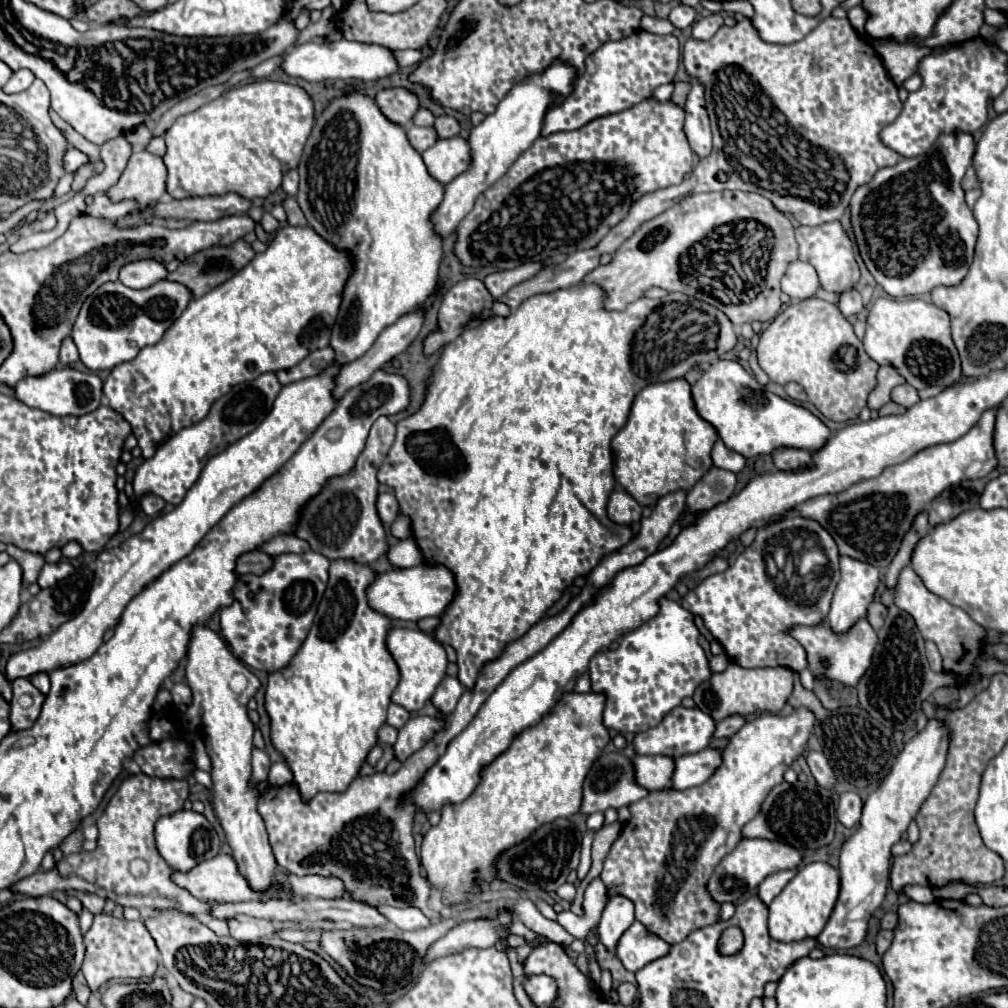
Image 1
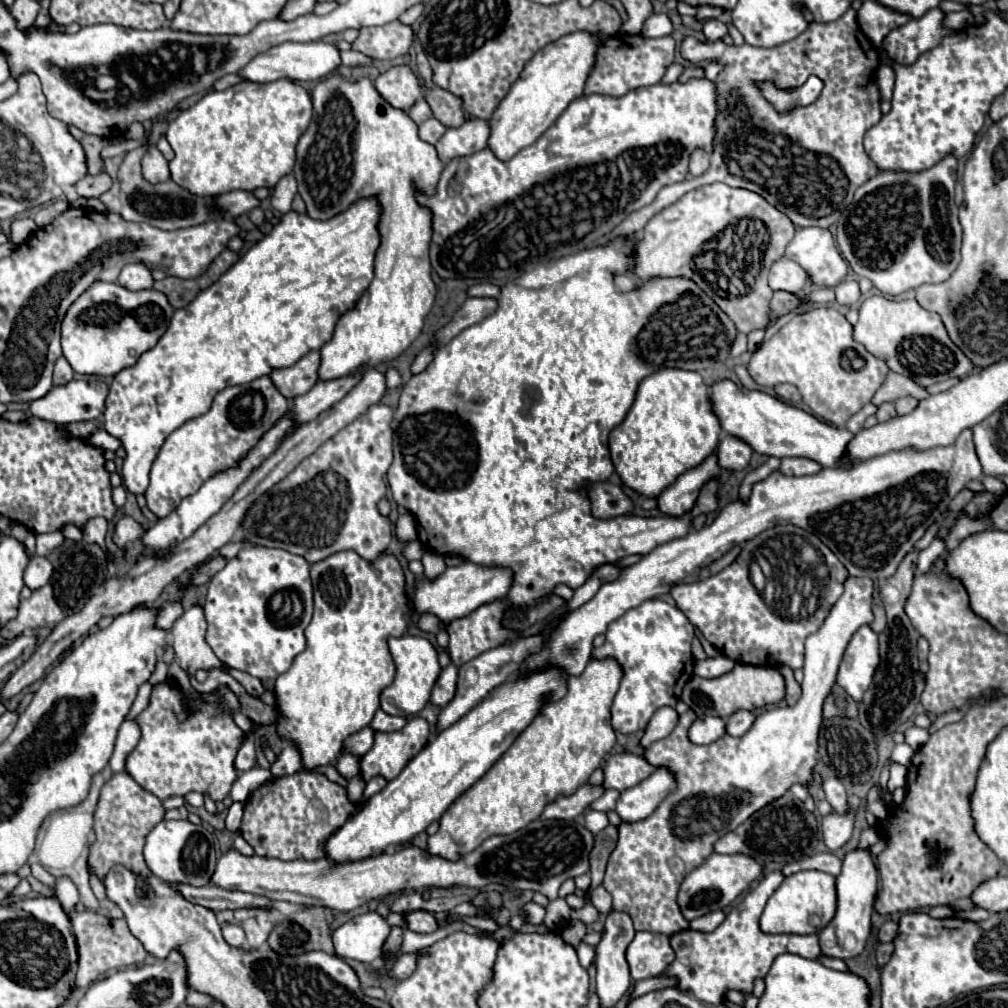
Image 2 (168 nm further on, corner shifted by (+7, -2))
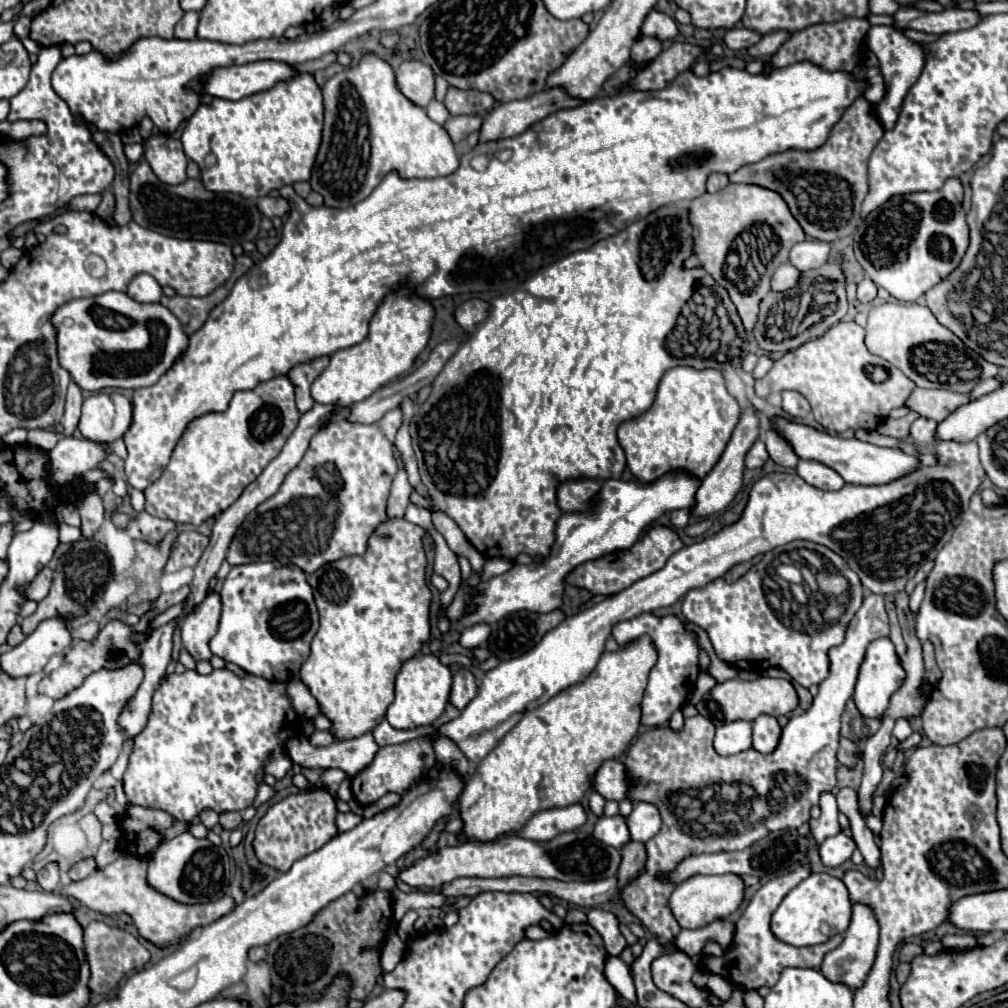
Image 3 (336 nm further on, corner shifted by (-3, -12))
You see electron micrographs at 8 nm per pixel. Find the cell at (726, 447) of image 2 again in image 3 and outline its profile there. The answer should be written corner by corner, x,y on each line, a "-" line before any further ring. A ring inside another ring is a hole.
757,440
755,444
753,444
753,448
747,452
747,456
745,456
745,466
747,468
761,468
765,462
767,462
767,458
769,458
769,454
767,454
767,448
765,448
765,444
761,442
761,440

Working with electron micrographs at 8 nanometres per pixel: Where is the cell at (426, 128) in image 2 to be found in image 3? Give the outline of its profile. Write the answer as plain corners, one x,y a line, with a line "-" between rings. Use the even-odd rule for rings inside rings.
461,114
461,116
451,116
443,126
447,128
451,140
455,144
467,140
467,136
471,132
479,132
483,124
483,116
481,114

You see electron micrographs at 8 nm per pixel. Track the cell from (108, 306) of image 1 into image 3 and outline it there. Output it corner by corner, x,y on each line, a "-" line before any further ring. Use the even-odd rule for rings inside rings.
105,292
93,298
69,300
53,312
51,324
57,330
59,364
71,374
77,386
87,392
153,386
179,360
189,344
181,322
165,306
139,304
125,292
-
101,352
109,358
109,370
99,366

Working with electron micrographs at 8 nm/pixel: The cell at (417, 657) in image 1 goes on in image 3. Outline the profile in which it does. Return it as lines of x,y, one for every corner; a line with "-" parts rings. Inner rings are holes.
421,654
407,660
397,674
395,700
389,704
385,718
397,730
413,730
417,726
433,724
445,710
451,692
451,672
433,654

